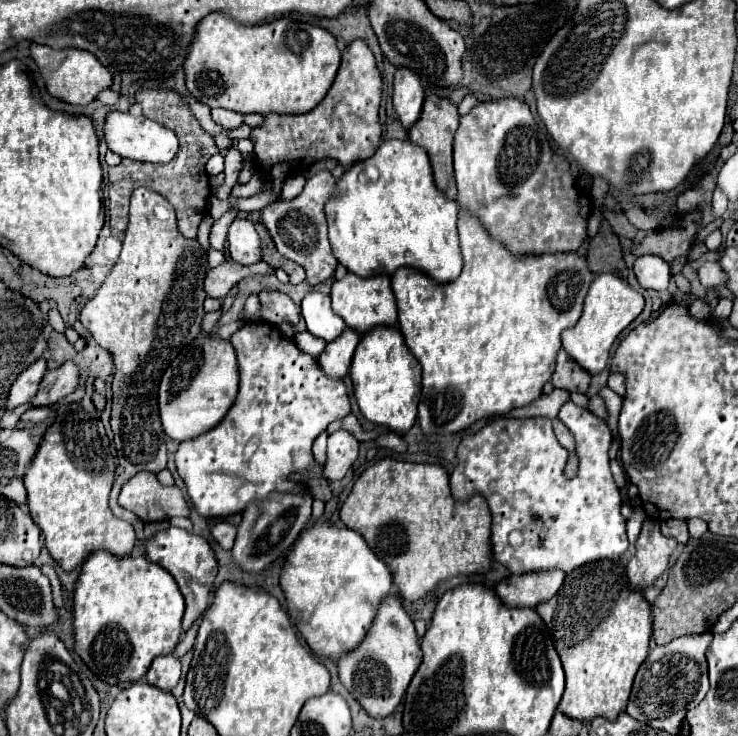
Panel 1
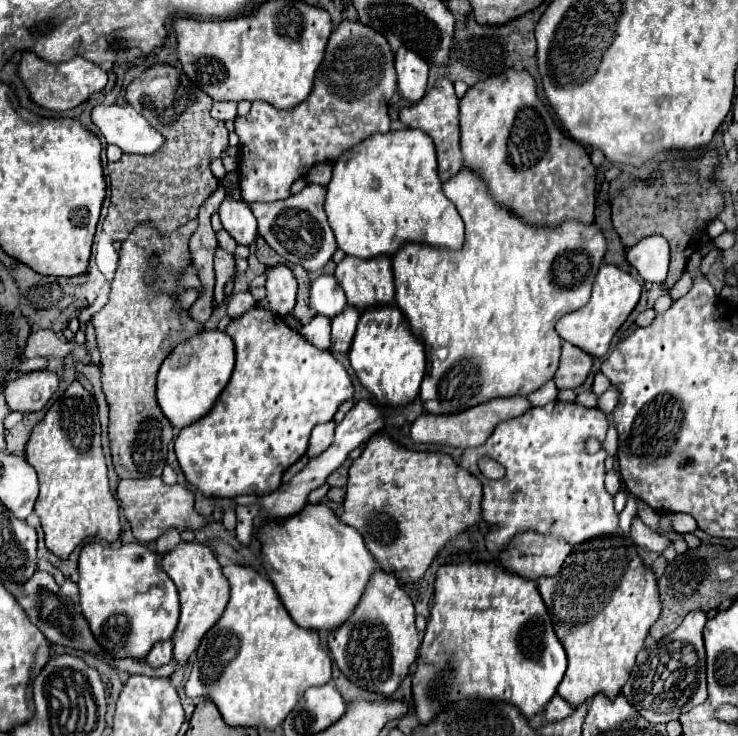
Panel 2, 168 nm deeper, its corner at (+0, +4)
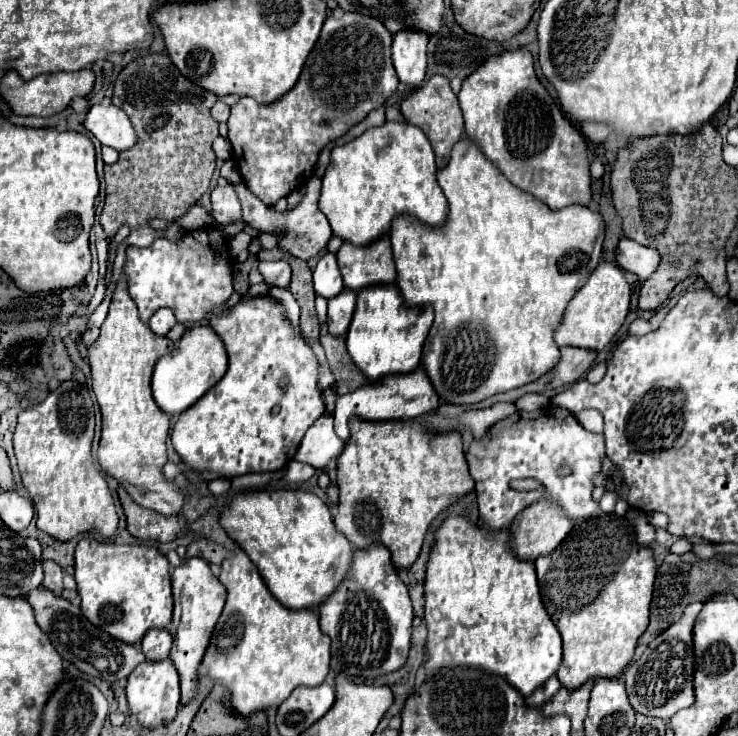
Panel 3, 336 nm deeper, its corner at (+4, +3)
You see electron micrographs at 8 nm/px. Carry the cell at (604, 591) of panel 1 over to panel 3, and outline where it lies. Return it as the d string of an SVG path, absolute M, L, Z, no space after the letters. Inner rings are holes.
M600 514L588 518L586 522L576 522L558 550L554 550L554 554L536 558L536 572L544 606L562 636L564 654L562 666L556 674L562 686L576 690L592 676L620 676L634 656L638 638L648 626L648 610L656 578L654 548L636 542L634 526L626 518L620 518L616 514Z

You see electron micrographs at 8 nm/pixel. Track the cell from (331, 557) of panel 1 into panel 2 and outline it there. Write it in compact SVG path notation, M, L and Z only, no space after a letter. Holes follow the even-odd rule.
M324 503L306 505L298 515L290 517L288 521L268 523L260 529L258 539L262 543L262 565L270 575L278 597L282 599L296 625L304 629L330 633L338 629L344 621L348 621L350 613L354 613L354 609L358 607L358 601L362 599L370 577L378 569L378 563L374 563L374 557L366 549L362 535L354 527L344 525Z

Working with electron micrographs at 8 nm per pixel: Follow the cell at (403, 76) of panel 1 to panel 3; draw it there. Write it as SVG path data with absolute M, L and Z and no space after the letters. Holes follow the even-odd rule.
M400 30L394 34L392 60L400 82L416 88L426 76L426 44L428 36L420 30Z

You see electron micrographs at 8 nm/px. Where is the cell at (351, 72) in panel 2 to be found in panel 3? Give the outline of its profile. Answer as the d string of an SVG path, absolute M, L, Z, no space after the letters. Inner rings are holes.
M344 12L342 16L330 16L326 18L320 38L314 44L312 52L308 54L302 74L296 86L288 92L288 96L284 94L282 98L270 104L258 104L254 98L244 96L232 106L228 118L230 128L228 140L232 142L234 148L232 158L238 164L244 184L266 206L276 204L280 198L286 198L292 190L304 186L306 180L312 176L320 150L326 144L332 144L338 138L342 138L352 126L362 122L370 110L380 108L384 100L394 94L398 86L398 76L392 66L390 46L392 46L392 34L376 18L354 12Z

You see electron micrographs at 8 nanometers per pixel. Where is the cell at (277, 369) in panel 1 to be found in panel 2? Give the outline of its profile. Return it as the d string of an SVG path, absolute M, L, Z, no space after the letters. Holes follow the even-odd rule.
M250 309L246 315L234 319L226 333L236 345L236 367L230 383L210 415L180 431L174 451L188 483L206 497L232 499L238 495L266 495L280 487L286 469L306 453L310 431L320 423L332 421L338 407L352 399L354 387L346 369L330 351L316 349L296 329L288 327L282 317L266 309Z

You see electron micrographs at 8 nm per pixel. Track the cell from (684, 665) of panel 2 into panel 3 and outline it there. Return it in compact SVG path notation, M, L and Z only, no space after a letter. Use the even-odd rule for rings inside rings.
M700 602L686 606L682 618L678 622L674 622L658 638L654 638L648 644L642 658L624 672L630 704L636 712L640 712L644 716L658 716L658 718L670 720L678 710L688 708L694 702L694 690L692 690L692 678L694 678L692 626L694 626L700 610L702 610Z

